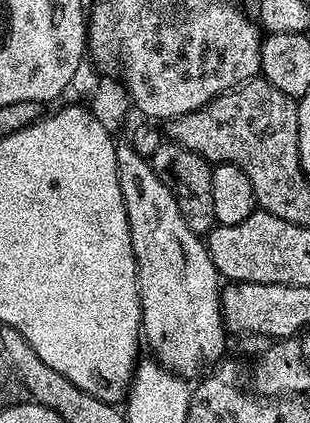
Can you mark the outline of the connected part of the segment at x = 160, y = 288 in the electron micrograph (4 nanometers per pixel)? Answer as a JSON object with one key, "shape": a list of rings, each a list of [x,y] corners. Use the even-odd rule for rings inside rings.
{"shape":[[[127,140],[116,145],[115,155],[119,169],[119,187],[127,209],[127,223],[131,229],[131,247],[135,253],[142,333],[146,341],[147,338],[151,341],[151,346],[155,349],[154,357],[167,369],[174,370],[180,376],[195,373],[198,375],[214,367],[224,357],[223,345],[229,339],[223,324],[223,315],[219,312],[221,275],[209,256],[204,239],[194,234],[189,224],[185,224],[173,192],[152,168],[150,161],[142,158]]]}

